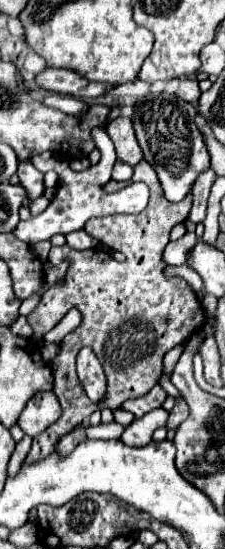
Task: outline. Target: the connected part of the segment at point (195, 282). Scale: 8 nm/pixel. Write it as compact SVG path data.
M184 264L182 266L169 265L164 270L164 274L167 277L178 276L183 278L195 292L200 291L203 288L203 281L201 277L187 264Z

